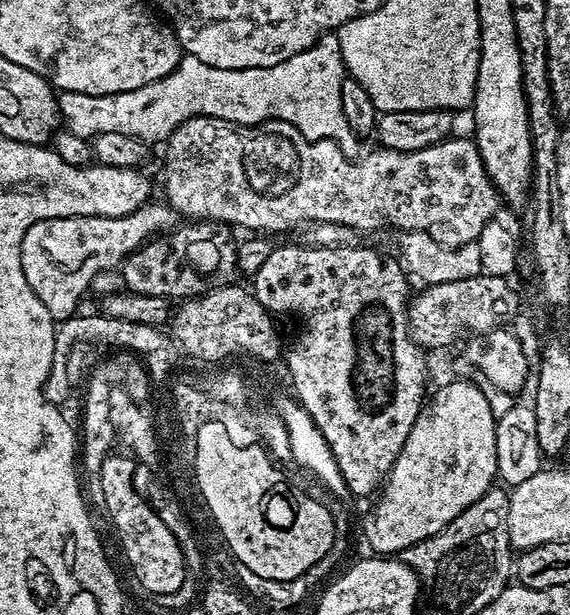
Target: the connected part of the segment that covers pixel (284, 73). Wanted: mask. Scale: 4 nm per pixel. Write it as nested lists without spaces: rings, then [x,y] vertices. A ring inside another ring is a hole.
[[[328,31],[313,47],[273,67],[218,69],[209,67],[209,63],[201,63],[201,59],[184,55],[174,71],[165,75],[165,79],[157,79],[145,87],[137,87],[137,91],[121,91],[113,95],[60,92],[59,111],[65,129],[86,139],[93,139],[98,133],[117,131],[121,135],[137,137],[148,143],[163,143],[171,136],[172,131],[181,127],[181,123],[185,123],[190,117],[220,117],[242,125],[259,125],[262,121],[293,123],[293,127],[297,127],[297,131],[301,131],[301,135],[305,135],[311,141],[335,141],[337,147],[351,151],[357,144],[357,138],[349,127],[349,119],[345,119],[345,111],[341,111],[341,83],[344,76],[338,32]]]

